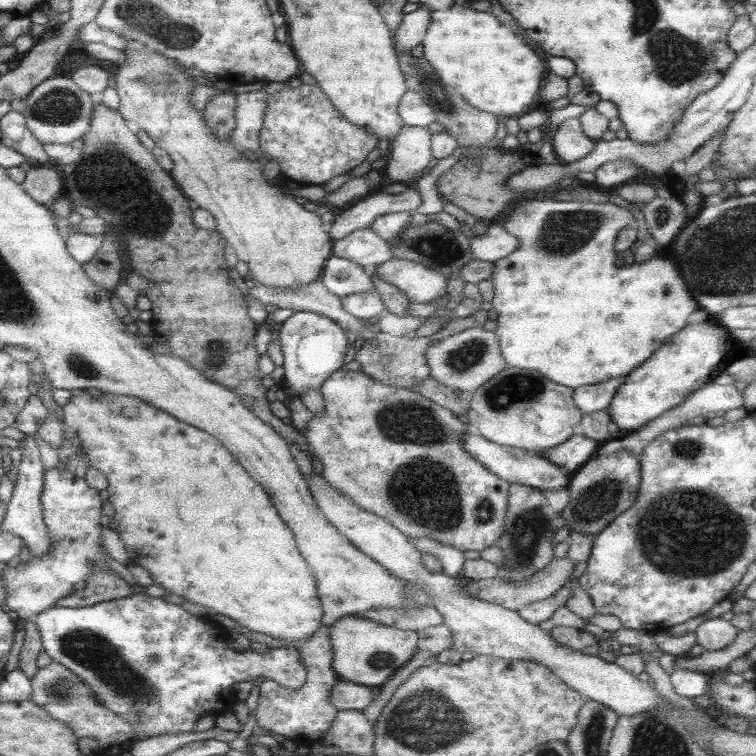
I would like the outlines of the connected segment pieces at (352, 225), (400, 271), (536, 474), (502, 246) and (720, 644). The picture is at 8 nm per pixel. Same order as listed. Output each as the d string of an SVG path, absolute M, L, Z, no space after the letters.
M380 188L374 189L366 198L348 206L334 216L327 229L331 243L347 236L354 230L370 228L378 216L395 212L410 212L421 203L417 191L406 188L397 194L389 194Z
M390 258L374 266L371 275L396 286L409 303L427 304L447 295L445 275L409 260Z
M472 430L464 434L463 439L461 439L461 448L465 450L465 454L469 454L473 460L479 462L485 470L489 470L491 474L495 474L496 478L508 484L529 486L529 488L537 490L541 488L542 491L551 490L551 488L557 488L557 486L565 486L567 479L570 478L568 473L557 468L557 466L553 466L545 458L539 458L539 455L525 453L525 451L507 446L498 446Z
M501 223L488 225L483 234L469 236L469 251L473 259L495 262L517 248L517 240L506 233Z
M727 616L705 619L694 630L695 644L703 651L725 648L737 635L738 630L730 625Z

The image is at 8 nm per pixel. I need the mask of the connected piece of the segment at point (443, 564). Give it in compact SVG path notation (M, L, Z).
M411 538L410 541L419 552L430 554L439 560L442 574L449 578L459 575L463 563L460 550L439 544L430 538Z

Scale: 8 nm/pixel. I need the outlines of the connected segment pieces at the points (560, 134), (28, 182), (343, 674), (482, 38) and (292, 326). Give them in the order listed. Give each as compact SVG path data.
M567 118L558 125L550 144L556 162L568 163L589 154L594 141L583 134L577 118Z
M32 167L25 171L23 182L21 182L23 192L26 192L35 202L49 206L61 193L63 193L62 176L51 168Z
M347 615L330 624L328 630L332 652L332 669L339 680L349 681L366 687L383 684L417 650L417 635L412 630L391 628L384 624Z
M453 4L447 9L429 13L429 25L419 45L422 48L422 57L437 73L447 92L451 90L452 93L461 96L468 106L480 112L499 116L498 118L506 119L536 110L535 97L541 75L547 68L531 46L499 24L499 20L490 12L475 11Z
M295 311L282 322L277 334L276 340L282 354L283 380L298 396L303 391L319 389L325 378L343 365L347 350L345 332L330 318L309 311Z

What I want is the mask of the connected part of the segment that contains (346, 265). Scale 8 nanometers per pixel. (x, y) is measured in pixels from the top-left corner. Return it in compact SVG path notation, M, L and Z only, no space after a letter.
M333 255L323 264L319 279L327 292L339 298L348 294L374 290L370 275L360 266Z

